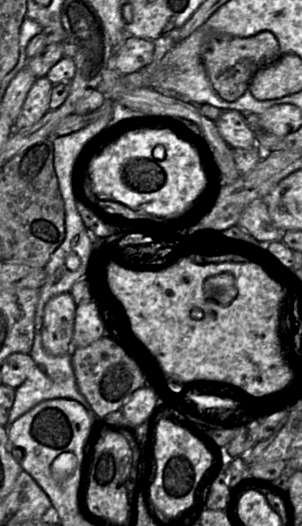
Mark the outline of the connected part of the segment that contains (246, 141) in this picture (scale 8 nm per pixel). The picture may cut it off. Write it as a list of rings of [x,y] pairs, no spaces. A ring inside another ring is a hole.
[[[222,111],[215,125],[222,139],[232,149],[250,149],[257,146],[256,136],[241,112]]]

